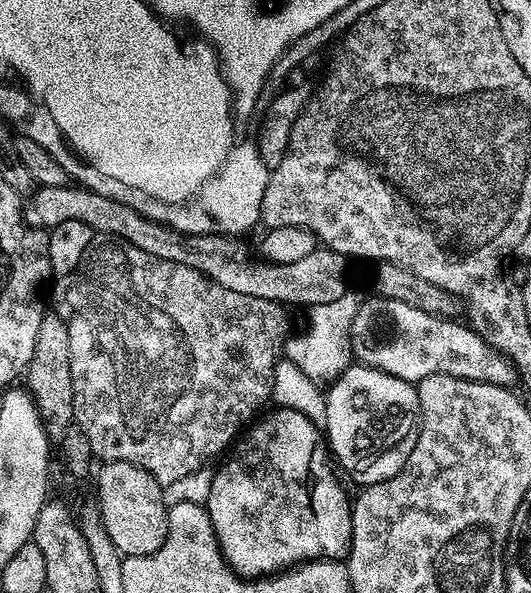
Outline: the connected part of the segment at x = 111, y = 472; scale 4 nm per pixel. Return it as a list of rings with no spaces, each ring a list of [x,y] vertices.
[[[107,462],[100,473],[95,473],[96,493],[101,508],[102,520],[105,522],[106,534],[110,534],[110,542],[118,546],[121,556],[145,556],[154,554],[162,542],[166,542],[168,533],[168,510],[169,505],[164,504],[165,489],[146,470],[134,466],[130,462]]]

